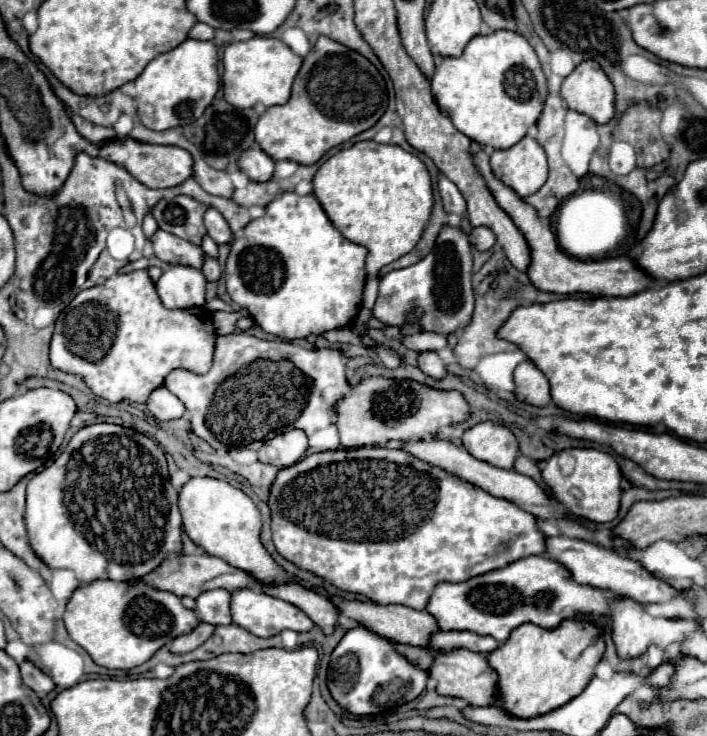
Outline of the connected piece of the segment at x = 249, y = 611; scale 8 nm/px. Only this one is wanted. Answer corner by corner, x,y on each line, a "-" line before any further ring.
254,589
234,591
232,599
230,599
230,611
232,611
232,623
244,627
246,631
252,631
258,637
272,637
272,635
282,633
284,629
310,631
314,627
310,617
304,611
300,611
298,607
294,607
294,605
282,601
282,599
264,595
262,591
254,591

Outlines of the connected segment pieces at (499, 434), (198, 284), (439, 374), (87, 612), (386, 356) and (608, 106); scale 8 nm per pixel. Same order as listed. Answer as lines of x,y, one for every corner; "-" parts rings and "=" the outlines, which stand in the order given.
482,421
462,435
462,443
470,455
500,469
512,469
518,457
518,439
500,423
=
168,265
156,283
156,293
168,309
202,307
206,303
206,279
200,269
=
424,351
424,353
420,353
420,357
418,357
418,367
420,367
426,375
430,375
430,377
434,377
434,379
438,379
438,381
448,375
446,365
442,363
442,359
438,357
436,351
=
96,579
72,593
64,623
72,641
84,647
98,665
106,669
132,669
146,663
172,639
192,631
200,619
172,593
156,591
138,581
=
378,347
376,353
378,353
378,357
380,357
380,361
382,361
382,365
384,365
386,369
398,369
398,367
402,365
402,361
400,361
396,355
388,353
388,351
382,349
382,347
=
582,61
562,83
562,97
568,109
608,123
614,117
614,85
596,61

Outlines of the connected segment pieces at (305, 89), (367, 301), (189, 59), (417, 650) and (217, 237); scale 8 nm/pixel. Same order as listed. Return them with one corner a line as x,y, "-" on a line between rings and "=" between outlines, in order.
320,37
304,57
296,75
292,97
286,105
268,107
254,127
256,143
274,161
290,159
302,165
316,163
328,149
342,145
354,135
370,129
386,111
388,95
380,71
360,53
=
374,277
374,279
368,279
368,281
366,281
366,287
364,287
364,301
362,301
362,305
364,305
366,309
372,309
376,297
378,297
378,279
=
186,39
172,51
152,59
136,79
136,105
140,121
152,131
166,131
194,123
212,103
218,87
218,51
212,41
=
394,643
396,651
404,655
412,665
420,667
422,671
428,671
428,677
436,679
436,693
446,697
460,697
468,701
470,705
494,705
496,697
496,673
488,667
484,653
474,653
468,649
454,649
454,651
438,651
432,647
412,647
=
208,209
206,215
204,215
204,225
206,225
206,231
208,235
218,243
218,245
224,245
224,243
232,243
234,235
226,223
226,219
216,211
216,209

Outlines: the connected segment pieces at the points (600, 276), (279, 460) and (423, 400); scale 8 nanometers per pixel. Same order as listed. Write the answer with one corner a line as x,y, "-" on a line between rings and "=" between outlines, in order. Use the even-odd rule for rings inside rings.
472,143
470,151
474,157
474,165
480,171
480,175
484,177
486,187
492,191
496,203
510,215
510,219
522,231
522,235
530,247
530,265
526,269
526,275
536,289
548,291
548,293
558,293
558,295
592,293
596,297
628,297
628,295
634,295
634,293
646,289
652,283
652,279
648,275
644,275
634,265
634,261
628,257
614,257
614,259
600,259
600,261
578,261
578,259
572,259
566,253
562,253
562,249
558,247
556,235
552,233
552,229
548,225
542,223
542,219
538,217
538,211
532,205
528,205
522,197
518,197
510,187
500,183
500,179
494,177
486,149
478,143
=
292,429
288,433
276,435
274,439
266,441
258,451
258,459
262,463
290,467
304,455
306,447
308,447
306,433
300,429
=
370,377
356,385
348,397
338,405
338,433
342,447
364,447
372,443
386,443
390,439
410,441
436,435
440,427
464,421
468,417
468,403
458,391
436,391
416,381
390,381

